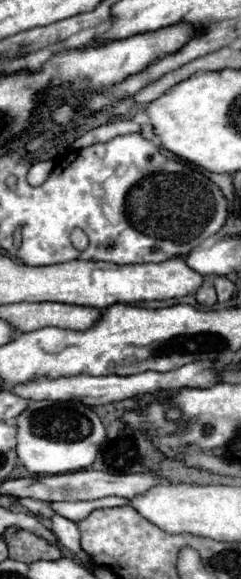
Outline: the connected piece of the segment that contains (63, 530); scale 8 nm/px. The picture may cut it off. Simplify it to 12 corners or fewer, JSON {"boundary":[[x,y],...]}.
{"boundary":[[62,515],[52,517],[58,543],[86,563],[78,525]]}

